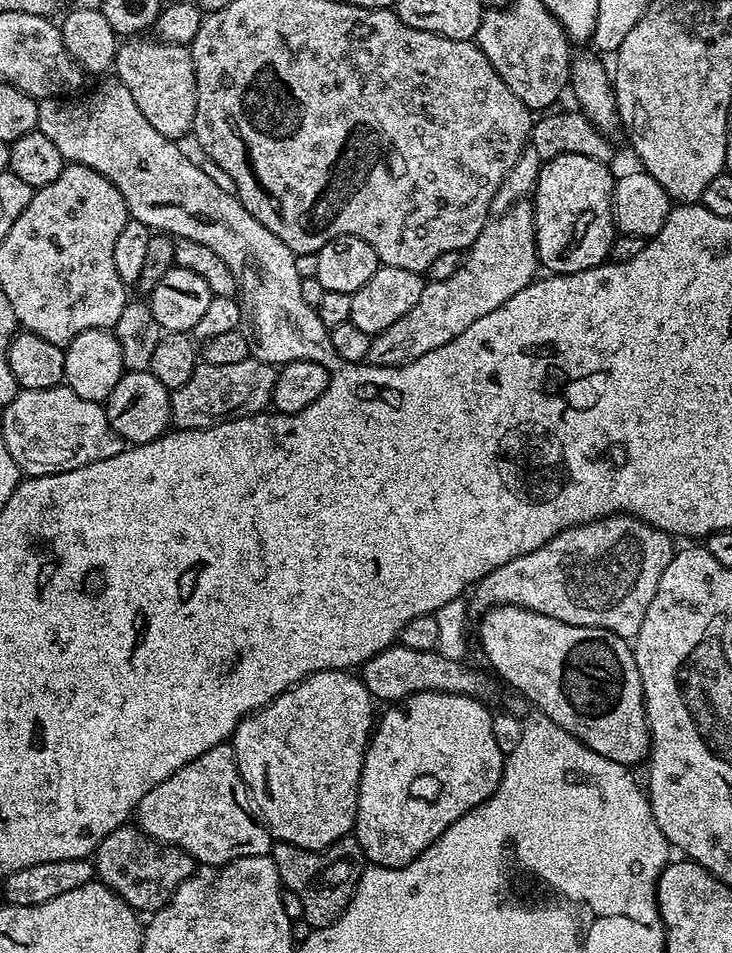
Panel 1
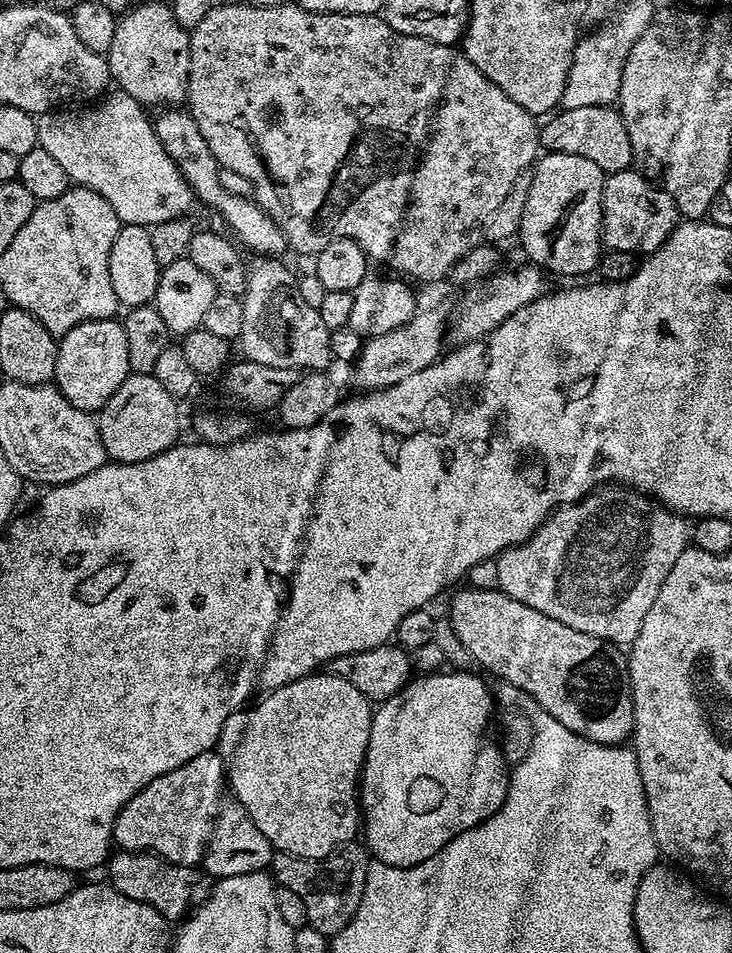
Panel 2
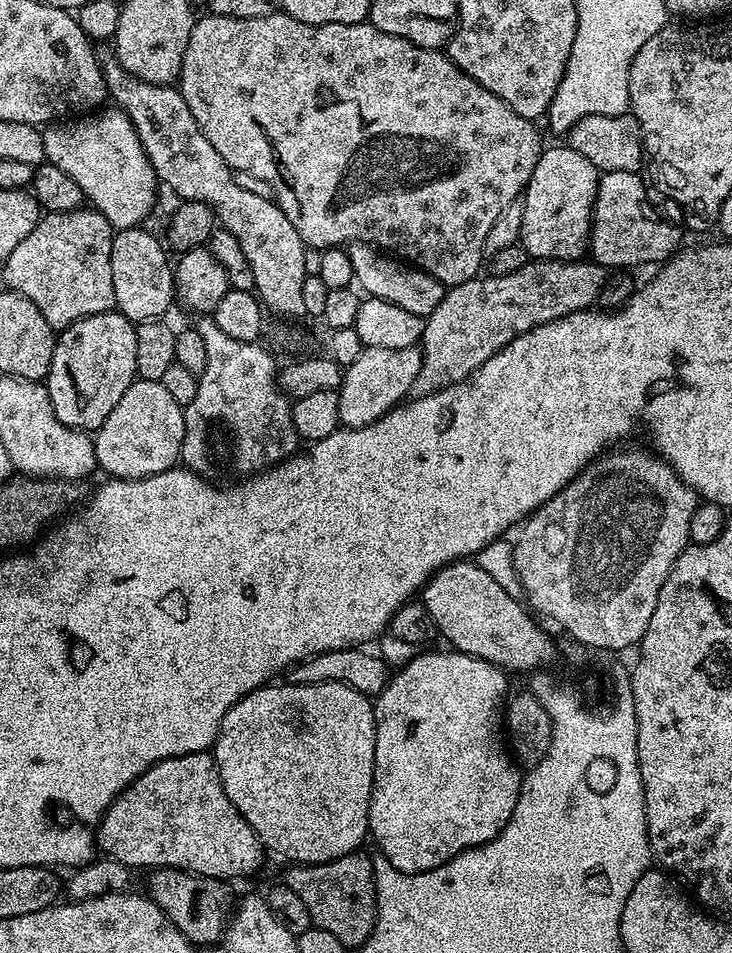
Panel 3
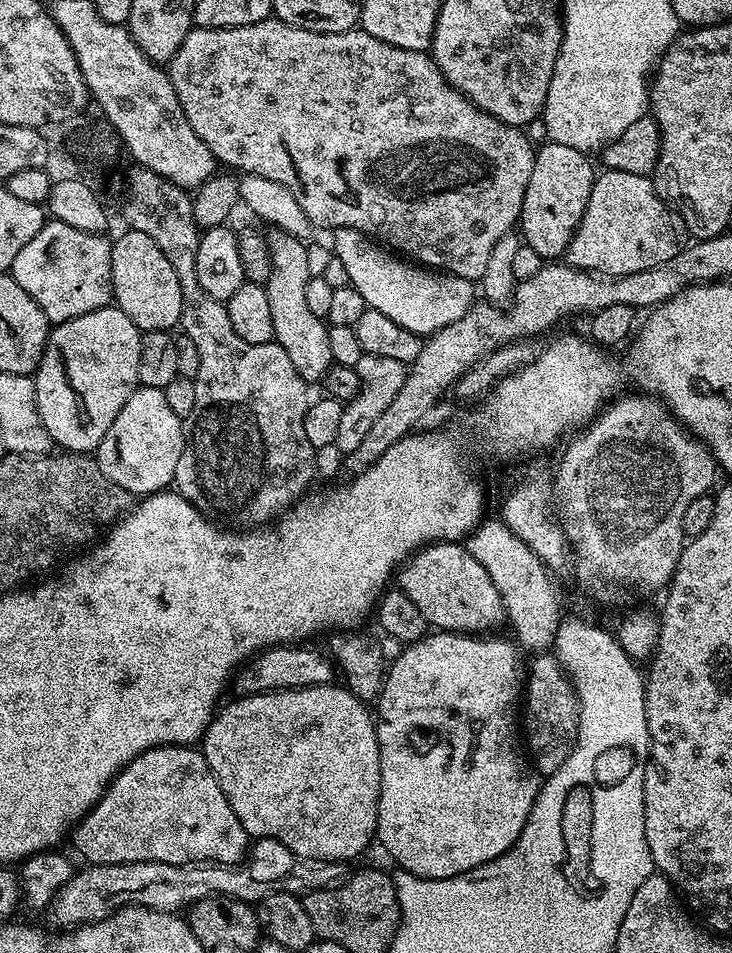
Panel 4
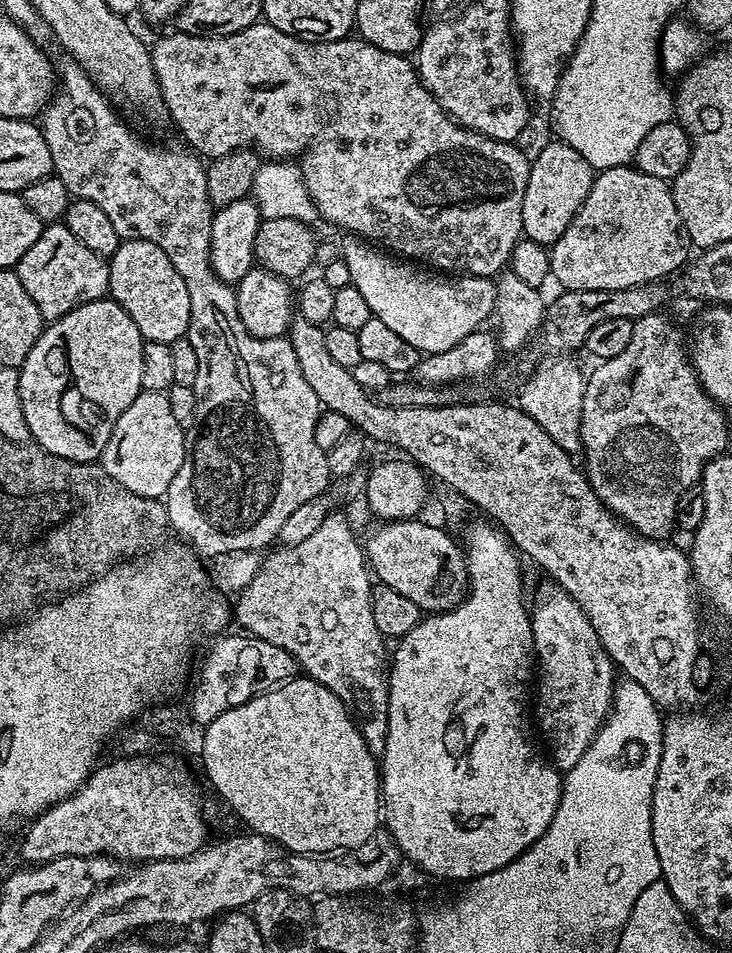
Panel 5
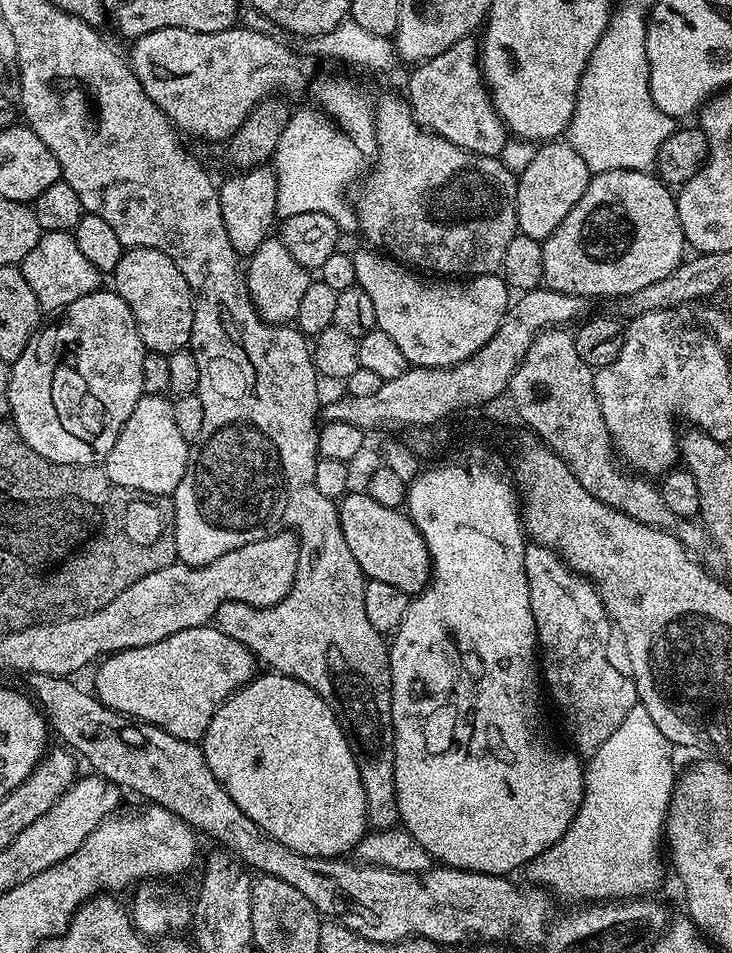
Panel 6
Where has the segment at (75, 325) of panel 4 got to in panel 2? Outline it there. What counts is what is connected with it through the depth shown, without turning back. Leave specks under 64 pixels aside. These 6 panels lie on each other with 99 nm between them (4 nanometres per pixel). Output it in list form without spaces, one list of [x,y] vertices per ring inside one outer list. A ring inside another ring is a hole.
[[[119,319],[82,322],[59,337],[56,349],[55,387],[68,399],[70,406],[83,412],[99,413],[110,394],[130,375],[130,349],[126,346],[126,330]]]

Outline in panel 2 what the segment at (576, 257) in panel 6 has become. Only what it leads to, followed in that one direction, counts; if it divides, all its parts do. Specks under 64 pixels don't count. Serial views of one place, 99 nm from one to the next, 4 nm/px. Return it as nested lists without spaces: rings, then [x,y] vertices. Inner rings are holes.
[[[629,170],[605,175],[602,190],[602,244],[605,249],[637,254],[657,252],[681,220],[680,211],[676,209],[676,203],[670,198],[670,194],[666,194],[639,171]]]

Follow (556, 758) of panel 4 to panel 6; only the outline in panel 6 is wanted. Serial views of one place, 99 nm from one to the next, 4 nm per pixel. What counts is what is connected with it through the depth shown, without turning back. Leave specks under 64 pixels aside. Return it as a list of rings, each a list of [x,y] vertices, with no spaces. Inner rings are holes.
[[[535,542],[525,547],[523,564],[543,681],[564,710],[573,749],[581,757],[591,758],[639,703],[636,684],[631,675],[608,660],[612,623],[595,585],[568,567],[559,553]]]

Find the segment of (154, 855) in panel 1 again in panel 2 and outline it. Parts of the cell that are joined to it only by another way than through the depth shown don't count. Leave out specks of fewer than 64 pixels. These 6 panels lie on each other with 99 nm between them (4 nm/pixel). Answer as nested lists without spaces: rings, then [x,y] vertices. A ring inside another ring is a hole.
[[[117,851],[107,861],[107,868],[107,879],[113,888],[126,894],[126,898],[149,904],[164,915],[165,921],[168,922],[176,922],[187,916],[196,905],[201,904],[210,895],[213,886],[213,881],[201,869],[185,864],[172,864],[150,852]]]

